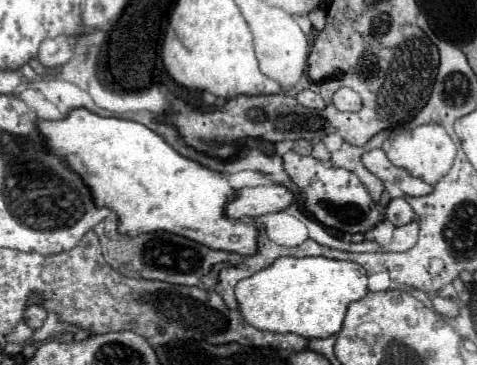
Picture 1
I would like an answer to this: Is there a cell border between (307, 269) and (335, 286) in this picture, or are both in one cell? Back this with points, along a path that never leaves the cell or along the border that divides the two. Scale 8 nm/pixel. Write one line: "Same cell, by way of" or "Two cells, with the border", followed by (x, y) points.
Same cell, by way of (323, 274)

